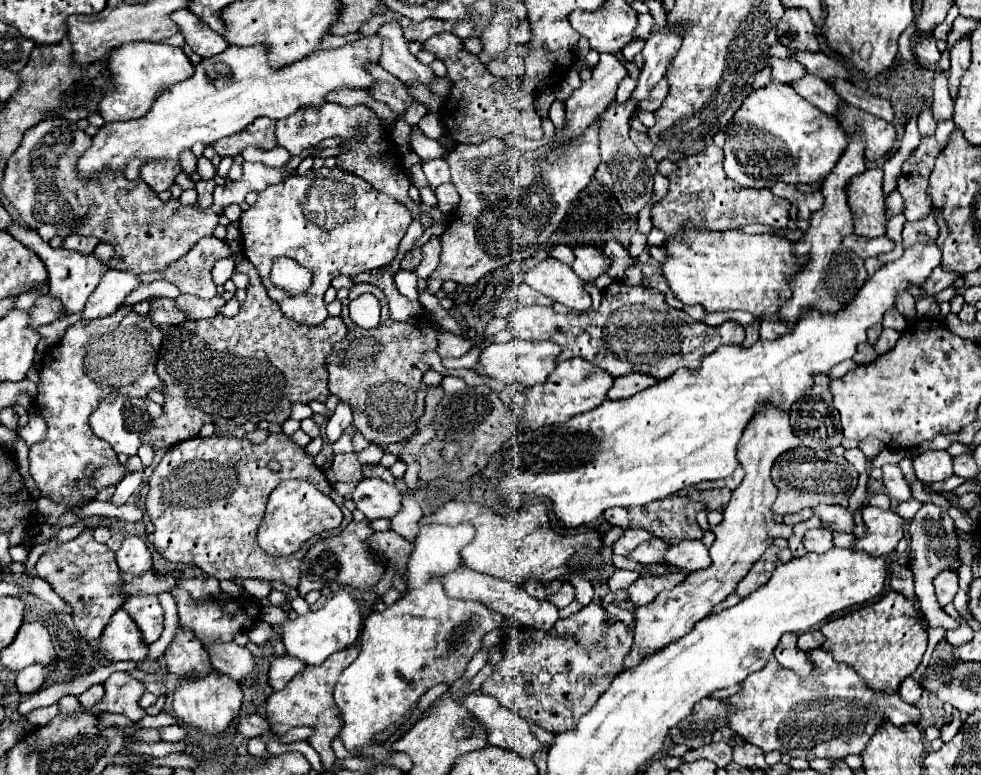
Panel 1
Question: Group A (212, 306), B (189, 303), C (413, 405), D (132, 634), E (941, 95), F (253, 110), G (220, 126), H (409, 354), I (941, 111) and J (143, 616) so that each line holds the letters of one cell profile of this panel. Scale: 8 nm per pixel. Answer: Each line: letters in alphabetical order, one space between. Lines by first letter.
A B
C H
D
E I
F G
J

